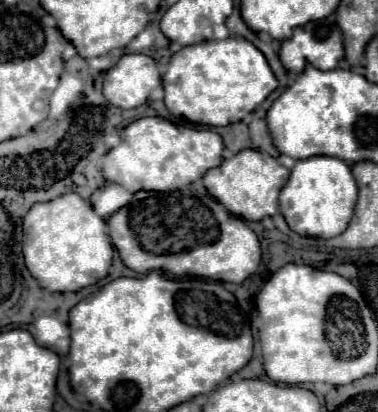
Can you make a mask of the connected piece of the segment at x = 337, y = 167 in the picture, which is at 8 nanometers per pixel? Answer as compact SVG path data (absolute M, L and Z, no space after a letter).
M315 156L307 160L297 160L291 170L289 182L283 186L279 194L279 212L285 216L289 228L303 236L315 238L333 238L339 236L351 216L357 200L357 184L353 180L351 168L331 156Z

